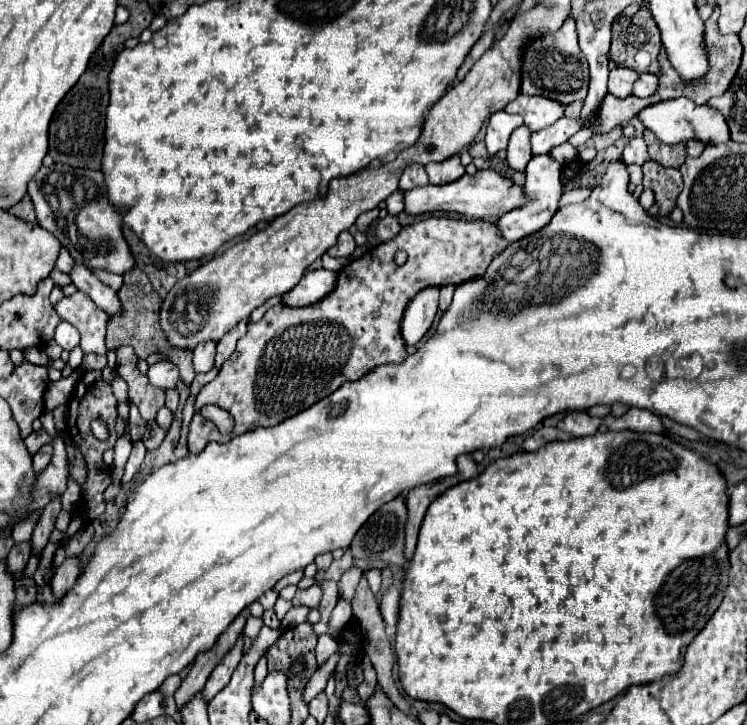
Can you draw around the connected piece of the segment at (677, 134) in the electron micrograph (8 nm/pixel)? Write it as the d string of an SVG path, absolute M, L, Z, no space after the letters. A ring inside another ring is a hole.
M678 97L672 101L658 101L656 105L648 105L638 113L640 123L650 129L660 141L674 145L680 141L690 141L690 139L700 139L706 145L718 145L726 143L730 139L728 133L728 123L720 113L708 105L696 105L694 101L688 101L686 97Z

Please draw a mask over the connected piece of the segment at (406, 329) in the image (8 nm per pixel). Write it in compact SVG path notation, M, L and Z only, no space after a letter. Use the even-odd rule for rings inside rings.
M422 289L406 307L402 317L402 337L406 345L418 343L430 329L438 311L438 289Z

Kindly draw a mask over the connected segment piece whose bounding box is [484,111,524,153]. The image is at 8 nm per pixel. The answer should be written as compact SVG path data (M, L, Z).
M496 111L488 121L486 131L486 147L490 153L498 153L500 149L506 149L508 139L516 127L520 127L524 121L520 121L520 115L510 115L506 111Z

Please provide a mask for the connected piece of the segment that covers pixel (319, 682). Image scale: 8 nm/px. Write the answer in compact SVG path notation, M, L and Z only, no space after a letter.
M334 653L334 655L332 655L322 667L318 667L318 671L310 677L310 681L308 681L308 685L306 685L306 691L304 691L304 701L306 701L306 703L312 701L312 699L326 687L326 681L328 681L330 673L334 671L338 659L340 659L340 653Z

